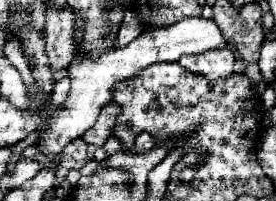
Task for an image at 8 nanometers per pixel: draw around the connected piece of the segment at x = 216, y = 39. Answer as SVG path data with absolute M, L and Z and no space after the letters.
M184 18L184 20L176 22L174 26L144 30L128 46L108 50L98 60L90 60L90 58L84 58L82 54L78 54L68 66L72 88L70 88L66 106L62 110L54 110L54 106L48 106L44 110L46 116L54 116L54 120L50 124L46 124L46 120L40 124L46 128L46 134L42 134L42 138L38 142L40 148L48 156L60 154L70 140L80 138L90 126L94 126L100 106L112 102L110 90L118 80L126 80L130 76L134 76L138 70L142 70L154 62L176 62L180 56L186 56L186 54L198 54L198 52L206 52L206 50L224 50L224 48L234 52L234 46L230 46L230 42L226 42L224 34L218 30L214 20Z

